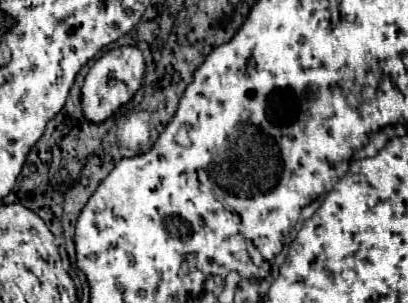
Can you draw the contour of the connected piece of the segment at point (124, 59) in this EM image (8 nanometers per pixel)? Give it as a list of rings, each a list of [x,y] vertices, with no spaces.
[[[118,46],[118,48],[112,48],[110,52],[106,52],[100,60],[96,60],[96,64],[86,74],[86,80],[82,86],[84,116],[96,124],[104,122],[108,116],[112,116],[122,104],[126,104],[136,94],[136,90],[142,84],[144,70],[146,70],[144,56],[136,46]]]

